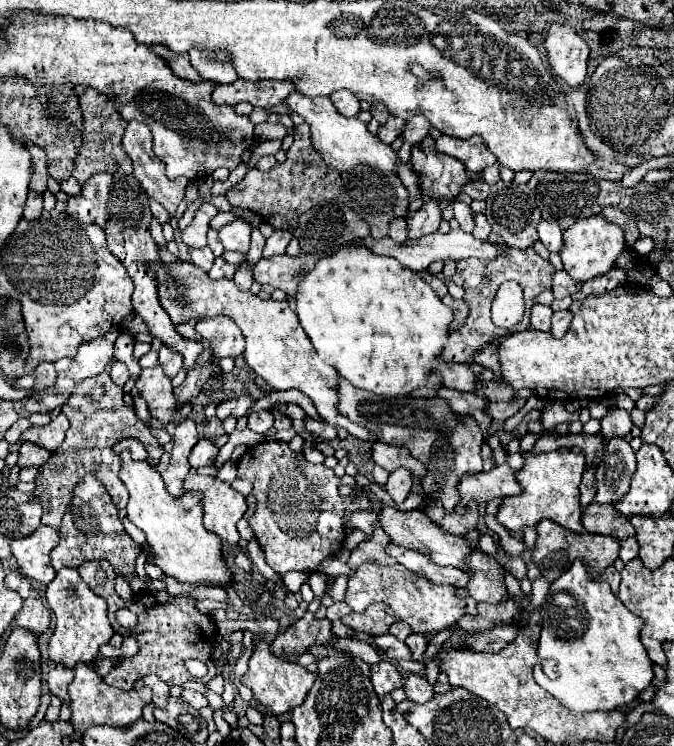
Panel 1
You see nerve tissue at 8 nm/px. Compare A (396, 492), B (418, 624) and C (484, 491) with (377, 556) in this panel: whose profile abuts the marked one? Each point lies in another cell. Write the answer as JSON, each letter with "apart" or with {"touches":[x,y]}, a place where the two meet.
{"A":"apart","B":{"touches":[375,562]},"C":"apart"}

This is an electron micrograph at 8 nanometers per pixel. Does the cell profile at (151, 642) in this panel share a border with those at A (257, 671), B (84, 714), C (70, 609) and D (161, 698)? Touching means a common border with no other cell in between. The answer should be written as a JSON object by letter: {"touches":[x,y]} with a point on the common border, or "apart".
{"A":"apart","B":{"touches":[115,686]},"C":{"touches":[107,610]},"D":{"touches":[149,674]}}

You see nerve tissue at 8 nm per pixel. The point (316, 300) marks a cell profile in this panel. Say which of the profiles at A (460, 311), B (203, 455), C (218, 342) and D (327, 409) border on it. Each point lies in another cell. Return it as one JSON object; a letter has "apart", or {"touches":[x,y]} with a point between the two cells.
{"A":{"touches":[451,310]},"B":"apart","C":"apart","D":{"touches":[313,346]}}

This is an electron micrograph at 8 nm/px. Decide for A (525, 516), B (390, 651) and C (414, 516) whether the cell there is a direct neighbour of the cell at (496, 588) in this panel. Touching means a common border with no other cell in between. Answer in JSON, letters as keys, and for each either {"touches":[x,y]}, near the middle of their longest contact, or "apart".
{"A":"apart","B":"apart","C":{"touches":[468,559]}}

